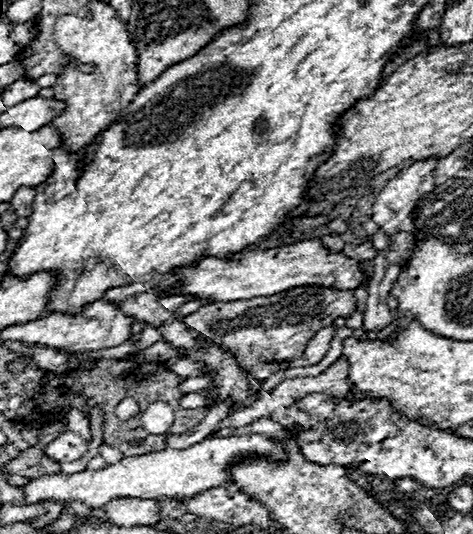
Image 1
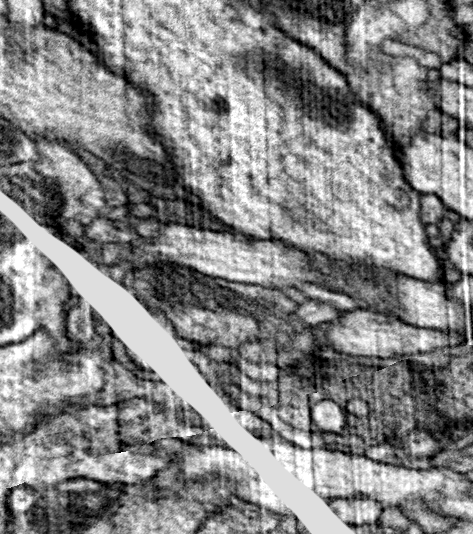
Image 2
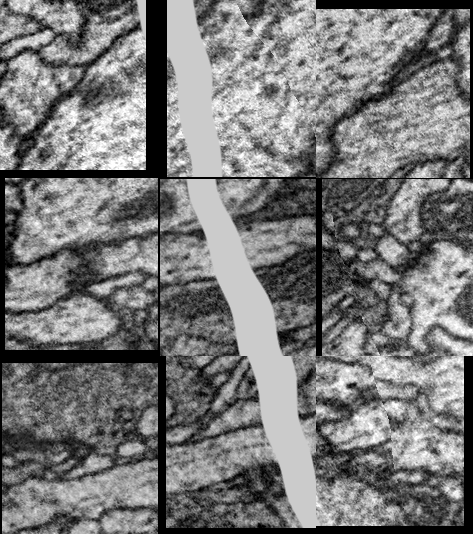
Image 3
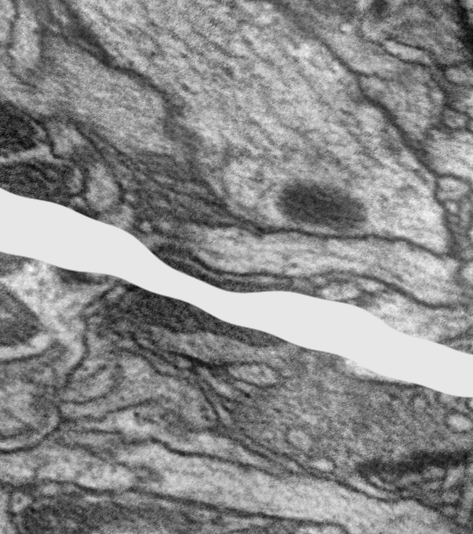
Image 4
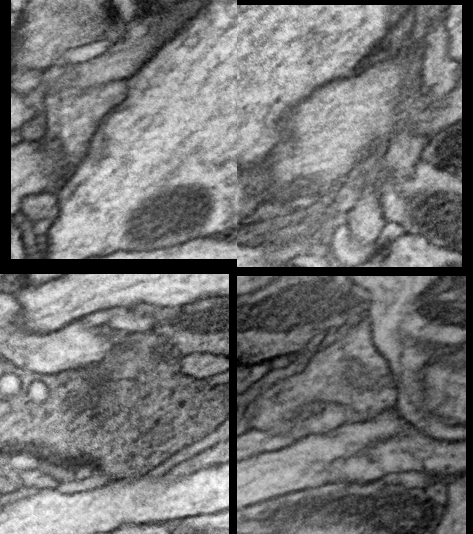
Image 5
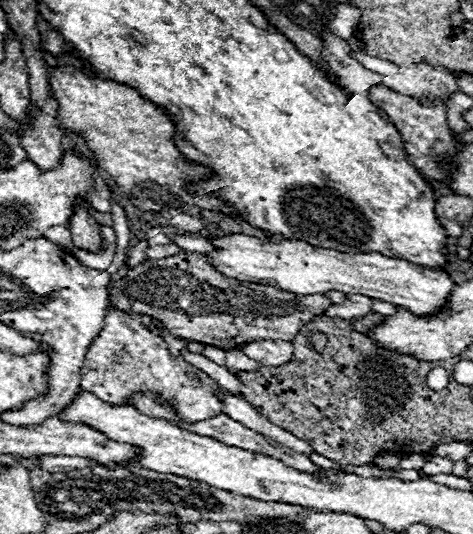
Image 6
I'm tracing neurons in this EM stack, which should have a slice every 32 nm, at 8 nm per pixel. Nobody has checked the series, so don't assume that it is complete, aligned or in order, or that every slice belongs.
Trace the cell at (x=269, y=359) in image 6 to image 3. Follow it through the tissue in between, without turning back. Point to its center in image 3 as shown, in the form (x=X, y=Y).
(x=188, y=348)

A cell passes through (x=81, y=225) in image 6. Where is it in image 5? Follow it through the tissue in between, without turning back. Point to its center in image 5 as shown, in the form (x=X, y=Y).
(x=365, y=220)

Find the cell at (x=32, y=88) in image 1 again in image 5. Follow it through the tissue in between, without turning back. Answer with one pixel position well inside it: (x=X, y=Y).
(x=23, y=82)

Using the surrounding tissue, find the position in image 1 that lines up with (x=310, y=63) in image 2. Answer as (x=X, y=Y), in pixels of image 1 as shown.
(x=169, y=82)

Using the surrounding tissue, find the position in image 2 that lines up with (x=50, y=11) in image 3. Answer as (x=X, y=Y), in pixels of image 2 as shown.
(x=384, y=21)

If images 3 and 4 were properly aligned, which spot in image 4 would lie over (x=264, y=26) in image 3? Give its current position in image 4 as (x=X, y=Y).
(x=245, y=9)

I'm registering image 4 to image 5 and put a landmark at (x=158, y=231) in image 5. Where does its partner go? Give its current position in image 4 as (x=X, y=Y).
(x=332, y=221)

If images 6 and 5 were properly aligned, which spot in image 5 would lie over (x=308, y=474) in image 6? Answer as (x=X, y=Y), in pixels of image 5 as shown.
(x=167, y=487)

